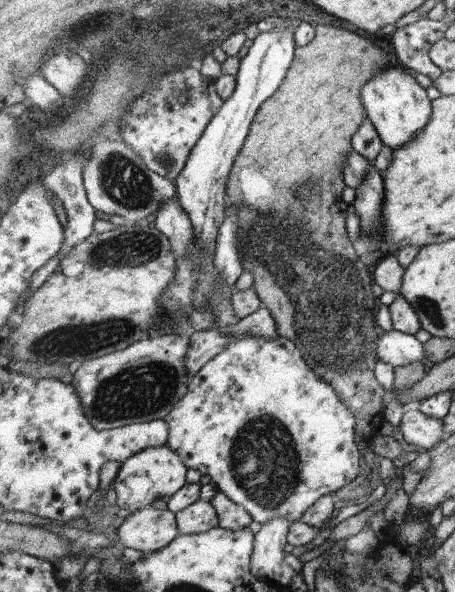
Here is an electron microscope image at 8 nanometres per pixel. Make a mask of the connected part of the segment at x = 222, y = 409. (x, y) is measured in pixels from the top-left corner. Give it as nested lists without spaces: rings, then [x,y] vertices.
[[[239,335],[238,338],[232,338],[232,342],[216,358],[210,360],[196,376],[192,377],[188,391],[165,420],[169,426],[168,446],[182,458],[184,465],[189,470],[196,469],[203,475],[210,476],[219,491],[224,492],[230,500],[244,506],[254,521],[261,526],[270,520],[276,520],[276,518],[286,518],[290,524],[301,521],[302,516],[308,512],[308,508],[312,508],[318,500],[337,493],[360,476],[360,462],[363,461],[363,454],[356,440],[355,431],[358,418],[351,411],[350,406],[339,397],[336,389],[316,376],[296,344],[285,337],[266,339],[258,336]]]

